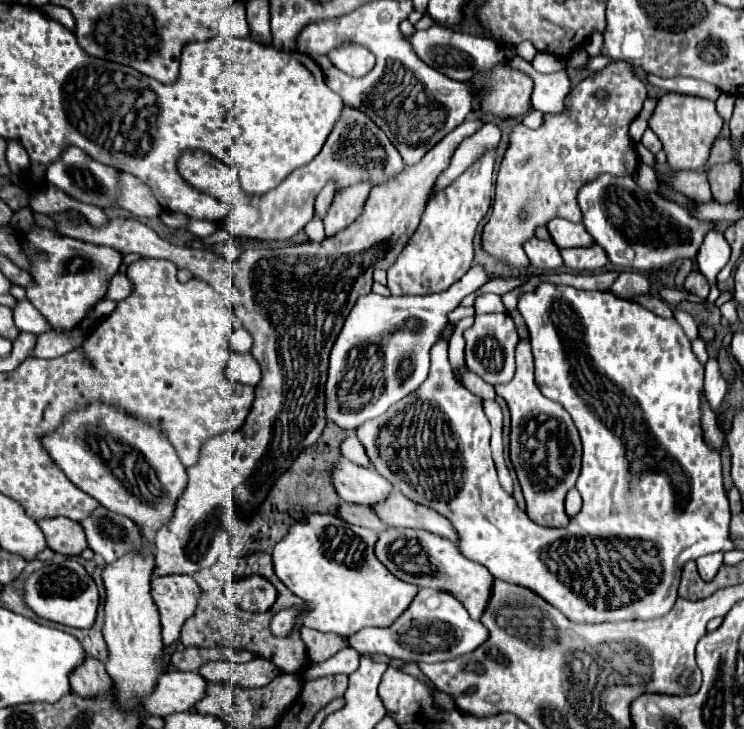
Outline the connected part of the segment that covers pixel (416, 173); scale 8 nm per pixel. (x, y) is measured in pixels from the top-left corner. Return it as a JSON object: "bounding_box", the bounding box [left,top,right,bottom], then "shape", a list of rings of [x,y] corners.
{"bounding_box":[53,119,485,575],"shape":[[[467,119],[463,121],[457,129],[453,129],[447,137],[443,137],[417,165],[405,167],[401,175],[395,179],[371,189],[369,199],[365,203],[365,209],[361,217],[337,233],[331,239],[325,239],[323,243],[313,245],[313,253],[319,259],[319,263],[307,265],[307,269],[301,269],[299,273],[299,245],[295,247],[285,247],[285,249],[247,249],[241,253],[239,261],[229,263],[223,255],[203,251],[203,249],[191,249],[191,247],[181,247],[173,245],[165,239],[161,239],[153,229],[147,225],[135,221],[135,219],[111,219],[107,227],[95,229],[91,223],[75,225],[67,217],[67,213],[57,213],[53,219],[59,223],[59,233],[81,239],[87,243],[95,245],[109,245],[115,247],[117,251],[125,253],[137,253],[141,257],[155,257],[155,259],[169,259],[173,261],[179,269],[189,269],[193,277],[211,283],[215,291],[223,295],[227,303],[233,305],[235,315],[243,323],[243,327],[251,333],[253,337],[253,357],[261,365],[263,379],[255,387],[255,401],[251,407],[251,413],[245,421],[245,425],[239,431],[225,433],[211,437],[203,449],[197,465],[187,469],[189,483],[185,493],[179,499],[179,505],[175,507],[173,519],[161,527],[153,541],[155,541],[155,573],[153,575],[171,575],[171,573],[195,573],[199,569],[211,567],[219,559],[219,541],[217,535],[223,529],[223,517],[225,517],[225,501],[233,499],[235,501],[235,513],[241,519],[251,519],[255,515],[255,509],[267,499],[267,493],[275,485],[277,477],[281,477],[295,457],[307,445],[315,445],[325,429],[325,383],[327,383],[327,365],[329,365],[329,351],[343,327],[343,321],[347,313],[353,309],[355,301],[361,295],[371,293],[373,285],[373,271],[375,269],[389,269],[399,253],[405,249],[407,241],[415,235],[415,229],[419,227],[423,209],[435,189],[435,181],[443,169],[451,163],[451,153],[455,153],[455,145],[463,141],[463,137],[471,137],[475,129],[481,129],[485,121],[475,121]]]}

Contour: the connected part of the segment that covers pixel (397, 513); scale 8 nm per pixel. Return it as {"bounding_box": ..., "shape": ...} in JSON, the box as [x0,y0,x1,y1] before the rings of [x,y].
{"bounding_box":[375,491,459,543],"shape":[[[393,491],[383,503],[375,505],[375,511],[391,527],[423,529],[459,543],[459,533],[455,533],[455,527],[451,525],[451,521],[447,521],[447,517],[443,517],[441,513],[435,513],[427,505],[419,505],[403,497],[403,493],[399,491]]]}

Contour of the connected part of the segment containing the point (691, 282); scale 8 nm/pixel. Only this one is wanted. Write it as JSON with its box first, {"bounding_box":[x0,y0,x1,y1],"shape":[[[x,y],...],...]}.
{"bounding_box":[685,267,709,299],"shape":[[[693,267],[693,273],[685,279],[685,289],[687,289],[689,293],[701,297],[701,299],[707,299],[707,295],[709,295],[709,283],[707,283],[707,279],[699,273],[697,267]]]}

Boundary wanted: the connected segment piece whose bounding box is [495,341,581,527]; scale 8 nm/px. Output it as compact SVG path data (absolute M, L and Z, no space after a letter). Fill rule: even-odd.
M519 341L517 345L517 373L505 385L495 385L497 395L501 395L511 411L511 461L517 471L525 503L527 515L547 527L565 527L569 517L565 513L565 495L575 485L579 471L581 471L581 441L579 433L569 417L569 413L555 401L547 399L535 385L535 359L531 353L531 345L527 341ZM541 449L541 463L539 463L539 481L533 479L533 469L529 467L531 453Z

